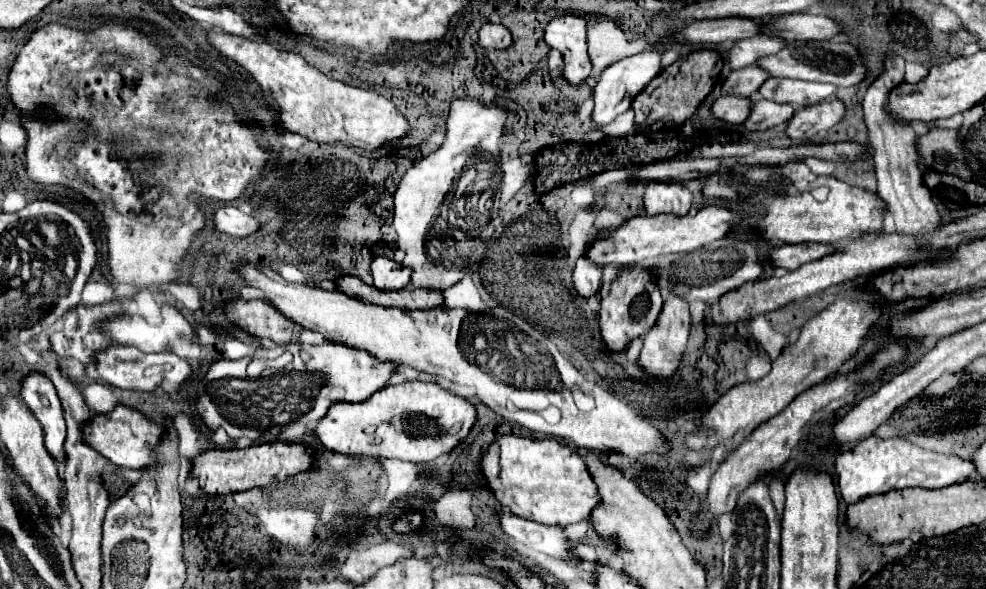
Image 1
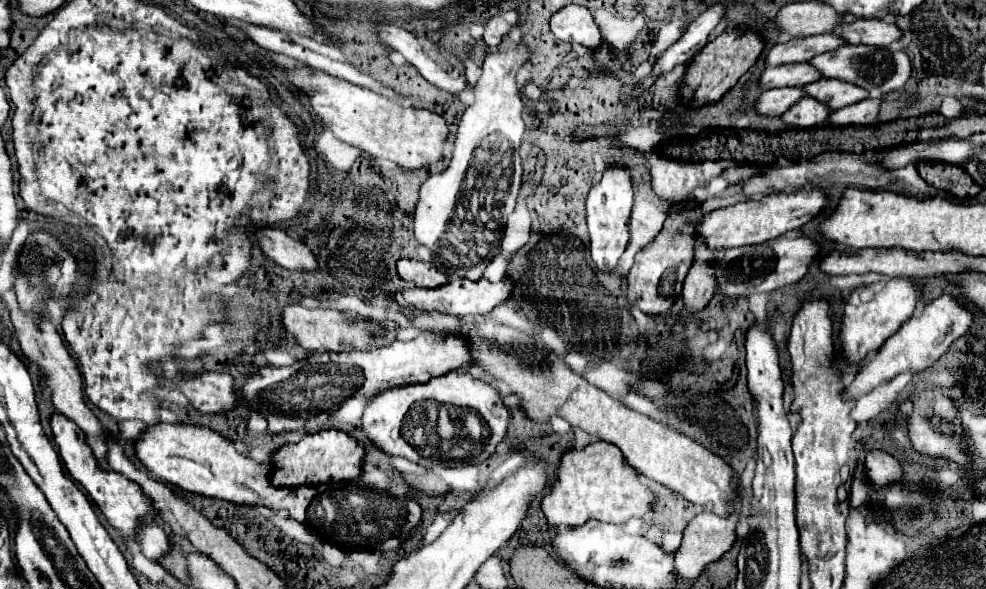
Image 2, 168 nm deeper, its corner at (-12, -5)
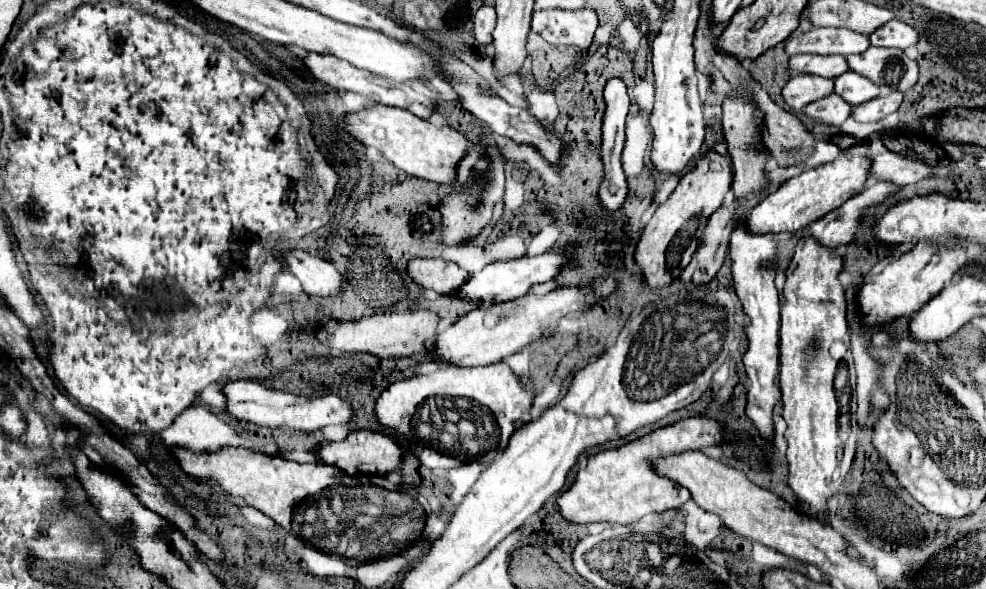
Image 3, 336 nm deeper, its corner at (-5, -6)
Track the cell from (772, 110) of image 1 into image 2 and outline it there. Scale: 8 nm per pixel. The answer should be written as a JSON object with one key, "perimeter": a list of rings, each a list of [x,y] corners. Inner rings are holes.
{"perimeter":[[[806,96],[804,100],[800,100],[792,108],[788,108],[788,112],[784,112],[784,116],[780,116],[780,120],[784,124],[810,128],[810,126],[818,126],[828,120],[828,108],[824,104],[820,104],[818,100]]]}

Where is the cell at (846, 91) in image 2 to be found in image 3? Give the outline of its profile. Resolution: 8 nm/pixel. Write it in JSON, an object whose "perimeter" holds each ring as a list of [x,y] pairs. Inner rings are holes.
{"perimeter":[[[847,71],[841,77],[835,77],[835,93],[845,101],[849,101],[851,105],[861,105],[869,99],[879,97],[881,89],[879,85],[873,85],[873,81],[869,81],[867,77]]]}

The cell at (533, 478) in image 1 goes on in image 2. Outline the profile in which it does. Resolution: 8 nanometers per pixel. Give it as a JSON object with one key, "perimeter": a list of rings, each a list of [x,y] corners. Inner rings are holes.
{"perimeter":[[[594,442],[582,450],[566,450],[556,470],[556,480],[546,496],[540,500],[540,508],[550,526],[576,526],[588,518],[622,524],[626,520],[642,518],[654,500],[652,490],[638,482],[636,470],[630,468],[620,450],[610,442]]]}

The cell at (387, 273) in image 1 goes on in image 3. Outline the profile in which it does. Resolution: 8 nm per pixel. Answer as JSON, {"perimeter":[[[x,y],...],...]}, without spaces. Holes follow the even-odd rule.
{"perimeter":[[[413,259],[409,261],[409,275],[425,289],[433,289],[441,295],[453,295],[469,279],[469,273],[457,267],[453,261],[443,259]]]}

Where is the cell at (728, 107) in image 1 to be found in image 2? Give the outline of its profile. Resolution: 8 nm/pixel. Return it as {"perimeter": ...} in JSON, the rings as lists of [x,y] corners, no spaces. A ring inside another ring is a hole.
{"perimeter":[[[772,88],[764,90],[758,100],[754,102],[754,110],[760,116],[780,116],[784,114],[792,104],[804,98],[802,88]]]}

